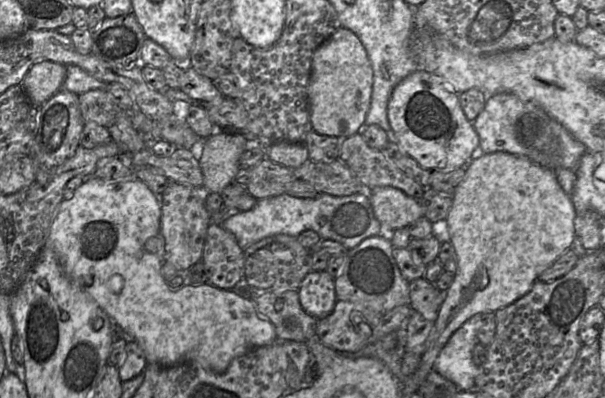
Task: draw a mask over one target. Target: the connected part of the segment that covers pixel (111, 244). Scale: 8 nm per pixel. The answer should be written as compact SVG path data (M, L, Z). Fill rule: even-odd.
M99 177L85 178L83 183L75 189L69 199L63 199L59 204L56 214L52 220L46 245L50 246L58 257L66 276L80 290L86 293L96 304L103 309L115 324L118 324L135 340L143 350L148 363L156 363L170 367L184 362L196 362L215 373L224 373L233 359L248 351L262 346L270 345L277 339L274 325L263 315L261 315L254 302L245 294L236 290L225 290L213 286L212 284L189 285L177 291L172 291L167 281L161 274L164 263L164 248L158 252L148 252L145 243L152 237L160 234L161 205L160 198L142 181L135 177L128 180L103 180Z

